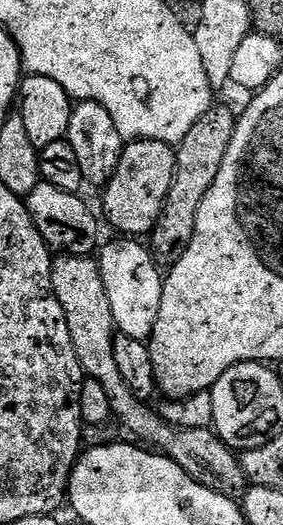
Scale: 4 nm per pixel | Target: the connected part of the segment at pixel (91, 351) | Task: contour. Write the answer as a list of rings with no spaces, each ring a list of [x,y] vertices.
[[[70,253],[54,256],[51,287],[55,291],[55,299],[59,299],[59,307],[63,307],[63,315],[67,315],[67,331],[71,331],[71,343],[75,347],[75,355],[84,376],[99,383],[99,387],[107,391],[113,417],[121,420],[122,427],[127,432],[134,433],[138,442],[152,447],[158,453],[164,453],[179,467],[183,467],[183,471],[187,471],[187,475],[191,475],[191,479],[195,479],[203,487],[219,495],[241,498],[247,488],[241,458],[212,428],[178,429],[176,425],[168,425],[161,418],[160,412],[156,408],[152,409],[152,404],[140,401],[131,387],[127,387],[118,365],[115,364],[115,326],[111,315],[111,299],[107,299],[107,287],[103,287],[100,264],[93,257],[80,257]]]

